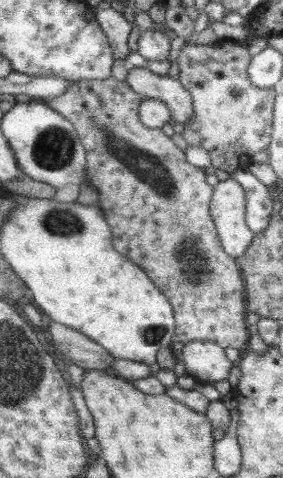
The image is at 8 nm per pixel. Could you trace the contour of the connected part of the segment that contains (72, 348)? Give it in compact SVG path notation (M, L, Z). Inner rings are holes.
M50 321L48 329L57 350L71 363L87 370L107 370L113 364L115 358L105 348L78 330L55 321Z

